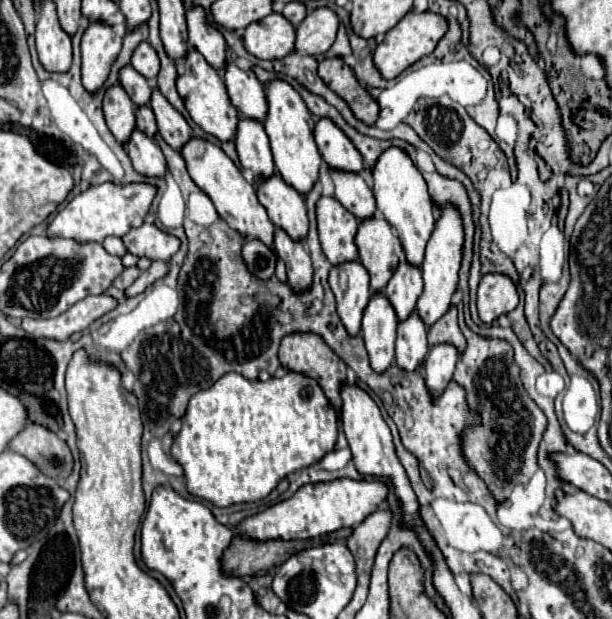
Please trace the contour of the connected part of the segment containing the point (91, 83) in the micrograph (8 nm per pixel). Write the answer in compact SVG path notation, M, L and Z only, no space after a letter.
M89 24L81 38L81 76L83 86L89 94L103 90L105 80L109 78L111 66L117 60L121 50L121 36L107 28L105 24Z

